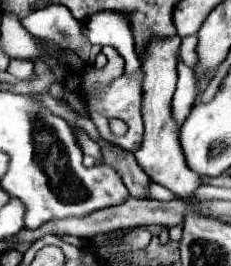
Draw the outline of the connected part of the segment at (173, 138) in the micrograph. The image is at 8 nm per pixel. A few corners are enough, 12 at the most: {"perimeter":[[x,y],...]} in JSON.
{"perimeter":[[180,38],[154,40],[142,62],[144,140],[152,182],[198,204],[204,182],[184,160],[170,100]]}

